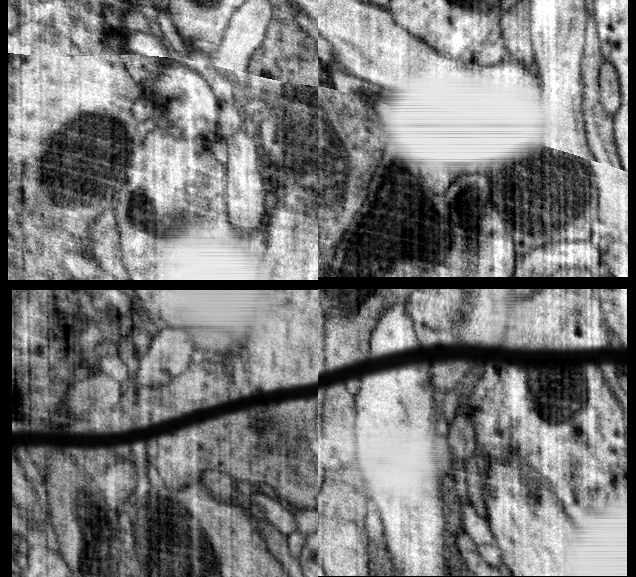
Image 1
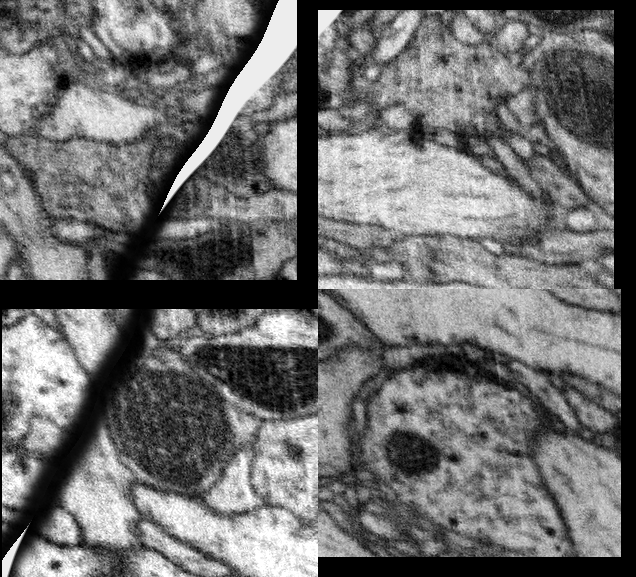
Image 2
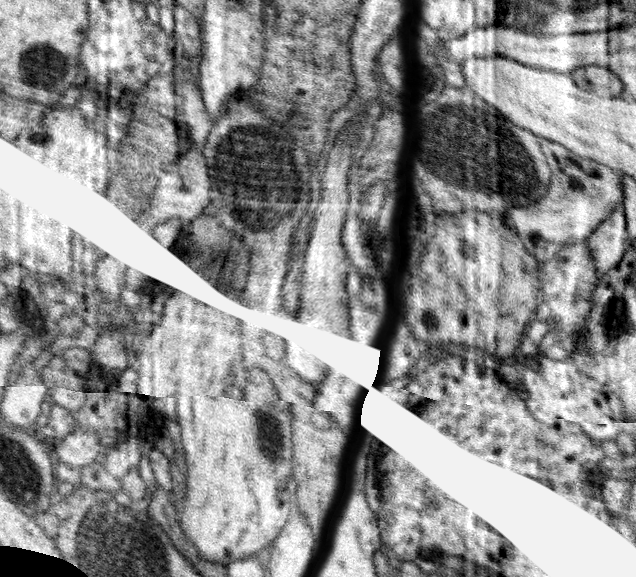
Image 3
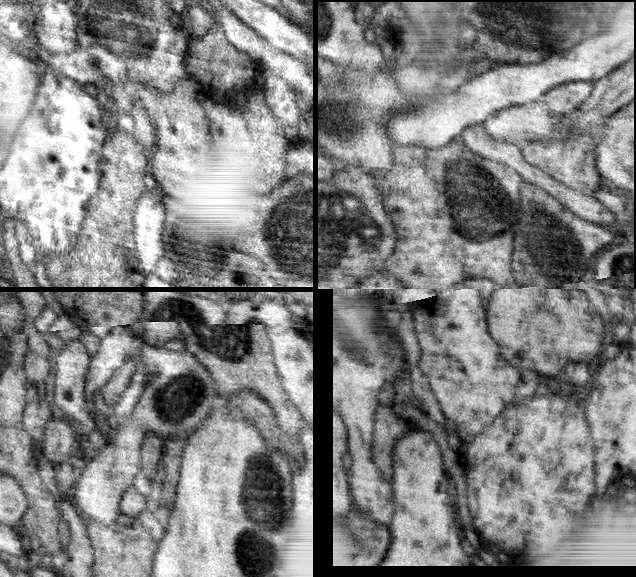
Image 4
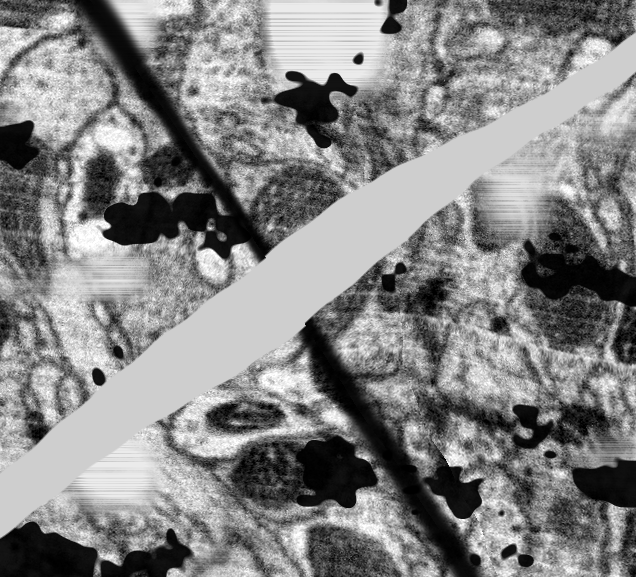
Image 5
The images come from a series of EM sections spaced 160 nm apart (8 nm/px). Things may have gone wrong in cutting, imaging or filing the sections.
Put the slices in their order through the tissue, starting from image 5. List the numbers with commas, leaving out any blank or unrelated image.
5, 4, 3, 2, 1

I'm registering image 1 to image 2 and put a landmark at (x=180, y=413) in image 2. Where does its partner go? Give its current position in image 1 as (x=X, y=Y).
(x=526, y=200)

